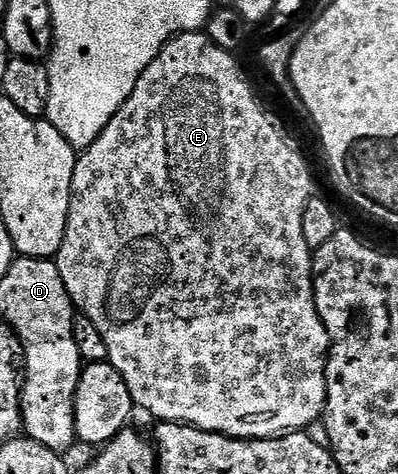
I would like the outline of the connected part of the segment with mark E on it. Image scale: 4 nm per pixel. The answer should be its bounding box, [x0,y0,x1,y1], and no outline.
[55,31,329,439]

